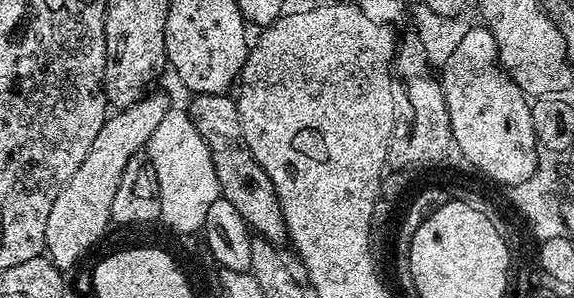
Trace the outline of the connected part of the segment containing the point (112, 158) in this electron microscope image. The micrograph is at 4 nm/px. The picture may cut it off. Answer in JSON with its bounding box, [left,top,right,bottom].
[44,93,170,272]

